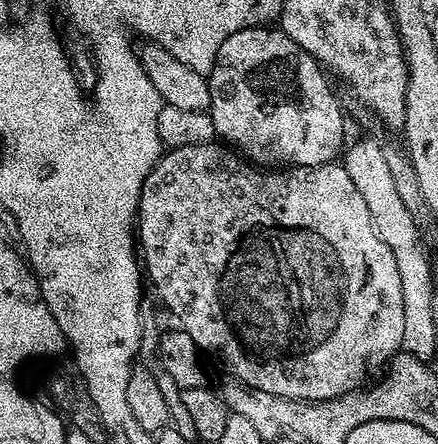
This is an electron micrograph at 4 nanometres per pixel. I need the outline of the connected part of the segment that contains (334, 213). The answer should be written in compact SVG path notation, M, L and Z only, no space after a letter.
M218 141L168 149L149 172L139 197L137 246L141 251L146 277L147 274L151 277L150 285L158 295L158 301L171 309L172 316L179 321L176 323L189 332L189 336L193 336L204 355L216 354L235 373L232 375L238 381L261 388L261 392L273 392L273 396L292 398L298 402L329 400L351 390L364 389L400 353L405 336L401 272L397 272L397 260L393 260L389 244L381 240L371 223L365 199L361 192L357 192L353 180L349 180L349 172L345 172L341 164L326 162L320 166L260 168Z

